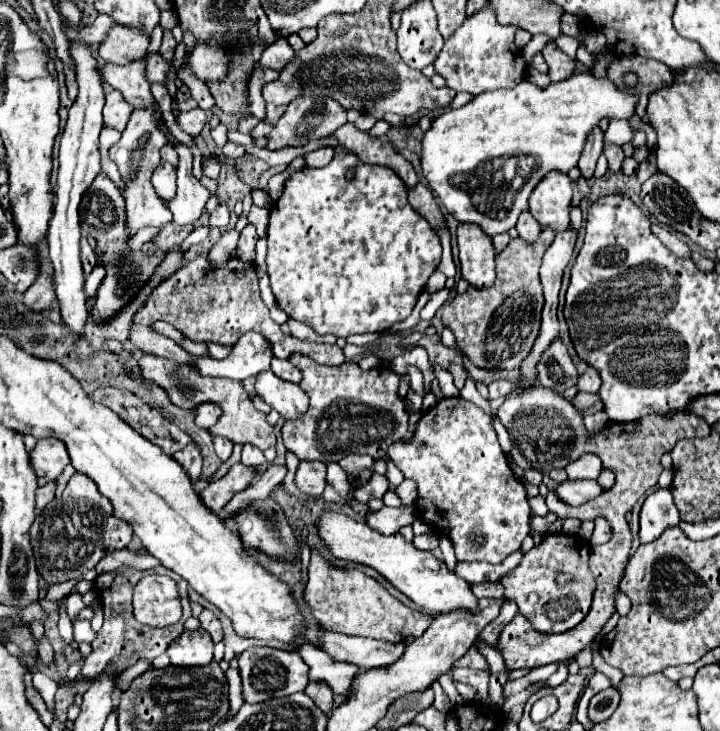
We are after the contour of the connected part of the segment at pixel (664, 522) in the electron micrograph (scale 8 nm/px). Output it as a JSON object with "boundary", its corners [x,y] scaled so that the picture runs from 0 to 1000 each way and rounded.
{"boundary":[[[911,669],[897,680],[889,699],[889,743],[903,743],[919,732],[922,721],[944,715],[931,669]]]}

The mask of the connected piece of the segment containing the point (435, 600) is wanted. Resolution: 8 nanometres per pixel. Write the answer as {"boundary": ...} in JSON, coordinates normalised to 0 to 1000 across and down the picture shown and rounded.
{"boundary":[[[450,702],[442,713],[444,735],[453,740],[464,762],[497,767],[514,773],[528,787],[533,787],[553,808],[569,817],[578,828],[600,839],[625,839],[625,836],[653,836],[664,839],[664,817],[656,811],[656,800],[639,792],[631,781],[619,776],[600,754],[583,754],[567,743],[556,729],[531,732],[514,724],[508,715],[500,715],[478,702]]]}

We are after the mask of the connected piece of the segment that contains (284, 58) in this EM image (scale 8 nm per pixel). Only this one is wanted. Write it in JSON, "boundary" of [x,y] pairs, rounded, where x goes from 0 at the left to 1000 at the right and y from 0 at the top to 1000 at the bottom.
{"boundary":[[[386,53],[383,59],[378,59],[375,64],[367,67],[361,83],[356,92],[364,92],[364,94],[394,94],[403,83],[408,81],[408,67],[403,64],[403,59],[397,53]]]}

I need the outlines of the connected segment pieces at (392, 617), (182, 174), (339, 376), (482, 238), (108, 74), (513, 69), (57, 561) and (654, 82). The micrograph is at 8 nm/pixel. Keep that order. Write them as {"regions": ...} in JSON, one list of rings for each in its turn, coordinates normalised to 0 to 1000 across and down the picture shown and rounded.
{"regions":[[[[433,751],[428,770],[428,800],[422,806],[422,819],[442,852],[467,866],[478,869],[500,869],[525,877],[556,880],[564,871],[583,871],[592,858],[600,852],[600,841],[575,836],[544,817],[533,800],[522,792],[506,787],[503,781],[486,776],[458,773],[442,751]]],[[[247,196],[244,209],[250,215],[247,223],[247,261],[244,269],[233,278],[244,308],[267,308],[278,300],[283,280],[292,269],[292,261],[267,239],[267,209],[256,196]]],[[[408,483],[403,497],[419,510],[417,529],[431,546],[428,562],[414,573],[400,573],[392,584],[397,614],[419,631],[472,631],[478,622],[500,620],[519,628],[536,625],[539,611],[567,590],[567,560],[553,540],[553,513],[539,502],[500,508],[494,494],[456,502],[425,486]]],[[[658,305],[636,308],[636,338],[642,379],[661,393],[681,393],[689,382],[689,341],[683,324]]],[[[186,83],[178,89],[147,86],[139,92],[139,100],[142,108],[150,111],[150,116],[156,116],[158,122],[164,122],[178,141],[189,144],[189,149],[211,149],[217,144],[217,135],[211,133],[208,114],[200,105],[200,94],[200,83]]],[[[686,10],[667,12],[617,59],[608,81],[603,83],[606,100],[611,100],[633,127],[647,124],[653,130],[667,130],[672,124],[717,119],[728,108],[728,81],[722,67],[714,62],[717,42],[717,34],[697,34],[689,29]]],[[[100,650],[78,694],[83,699],[75,699],[75,705],[69,705],[69,699],[58,699],[42,721],[53,784],[67,798],[89,798],[94,792],[114,789],[122,778],[133,776],[147,756],[178,748],[183,735],[181,718],[156,705],[156,691],[144,677],[139,677],[131,658],[119,650]]],[[[878,74],[856,78],[843,97],[843,104],[864,122],[868,119],[867,101],[871,98],[882,98],[886,105],[885,115],[879,119],[879,126],[886,129],[888,140],[883,144],[883,156],[893,167],[903,170],[896,152],[901,129],[932,116],[936,100],[918,85]]]]}

